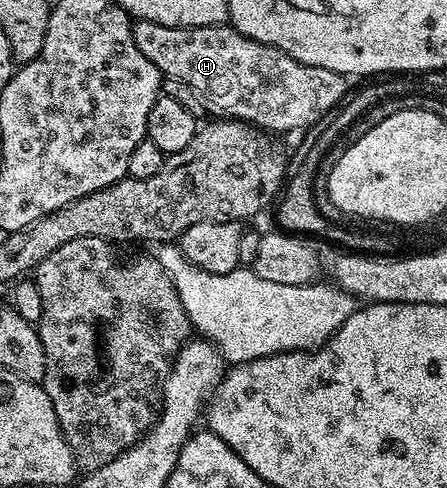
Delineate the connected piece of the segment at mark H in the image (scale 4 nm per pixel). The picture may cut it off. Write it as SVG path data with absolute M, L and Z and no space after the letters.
M137 19L133 23L132 35L138 50L158 68L161 75L182 80L194 88L209 113L224 112L226 114L223 115L231 119L253 124L266 132L290 132L308 128L324 116L326 118L347 95L348 80L345 75L326 68L315 68L314 65L304 65L280 49L250 40L230 24L182 27Z

